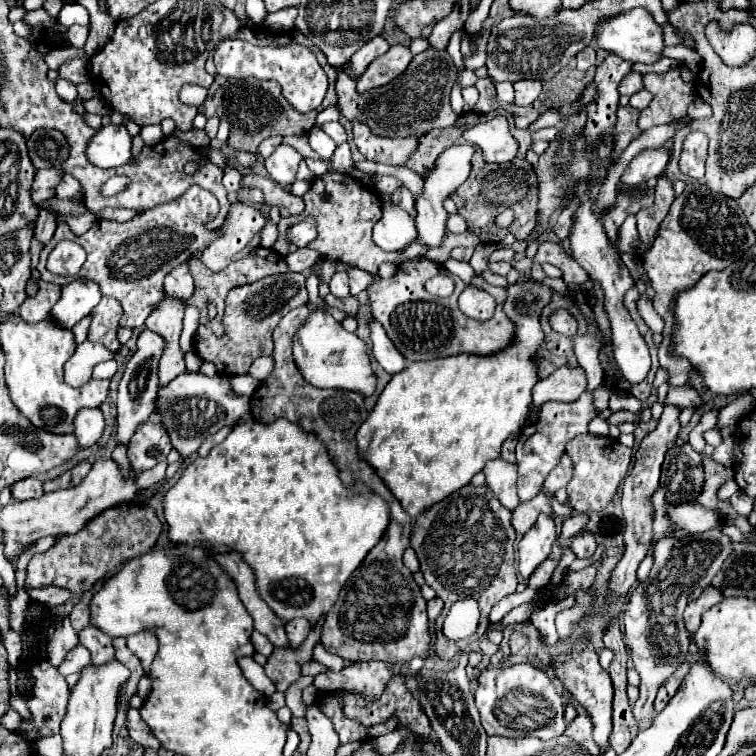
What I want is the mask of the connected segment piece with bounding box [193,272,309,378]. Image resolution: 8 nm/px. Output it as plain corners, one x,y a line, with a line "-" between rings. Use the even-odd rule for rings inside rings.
285,272
285,274
277,274
277,276
267,276
263,280
257,280
255,284
247,284
247,286
239,286
233,288
225,300
227,308
225,308
225,316
223,316
223,324
227,334
223,338
217,338
215,334
211,334
211,330
207,330
205,326
199,326
199,330
195,332
195,352
215,364
217,372
221,376
237,376
237,374
247,374
251,362
257,356
265,356
273,352
273,330
279,324
279,320
289,314
291,310
303,306
309,302
309,294
305,288
305,276
303,274
295,274
295,272

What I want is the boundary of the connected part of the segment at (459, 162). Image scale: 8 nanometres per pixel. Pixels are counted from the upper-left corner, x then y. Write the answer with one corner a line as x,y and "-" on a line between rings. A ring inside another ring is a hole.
461,144
461,146
451,146
445,152
441,152
435,160
435,168
431,168
425,176
423,176
423,190
421,194
415,196
415,224
419,230
419,238
429,244
429,246
441,246
443,242
443,234
445,234
445,222
449,218
449,214
443,208
443,202
447,198
451,198
451,194
455,194
455,190
469,178
471,172
471,156
473,156
475,148
469,144

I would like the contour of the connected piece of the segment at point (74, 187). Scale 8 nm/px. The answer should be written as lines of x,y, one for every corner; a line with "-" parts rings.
65,176
65,180
57,188
57,198
69,200
83,200
83,186
73,176

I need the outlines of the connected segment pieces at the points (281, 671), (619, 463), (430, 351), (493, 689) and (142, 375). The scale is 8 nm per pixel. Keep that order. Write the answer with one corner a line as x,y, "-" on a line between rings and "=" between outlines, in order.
325,614
317,622
317,626
311,628
307,640
299,648
295,648
295,650
275,648
273,654
267,658
265,673
275,684
277,691
285,692
287,686
299,678
301,664
311,660
315,646
321,642
321,624
323,624
323,620
325,620
=
581,434
569,440
567,444
567,456
573,462
573,478
567,484
569,504
579,512
601,512
617,494
619,482
625,478
631,462
631,448
619,444
619,440
607,436
591,436
=
425,256
403,262
395,276
379,280
367,288
373,316
383,324
387,336
405,360
435,360
453,354
495,354
505,348
513,336
513,324
503,312
503,300
497,300
497,308
491,320
473,320
457,308
457,296
465,288
465,282
455,278
455,290
447,298
435,298
425,290
425,282
437,274
449,274
441,264
427,260
=
515,664
509,668
487,668
475,690
475,704
481,714
481,724
489,736
537,736
551,740
565,730
563,698
555,692
551,680
543,670
529,664
=
145,330
139,340
137,340
137,350
133,352
133,356
127,362
125,374
121,378
119,384
119,396
117,396
117,436
115,436
115,444
117,446
127,446
127,442
131,440
135,428
143,422
149,420
149,416
155,410
155,398
157,398
157,360
159,360
159,352
163,350
163,338
151,330

